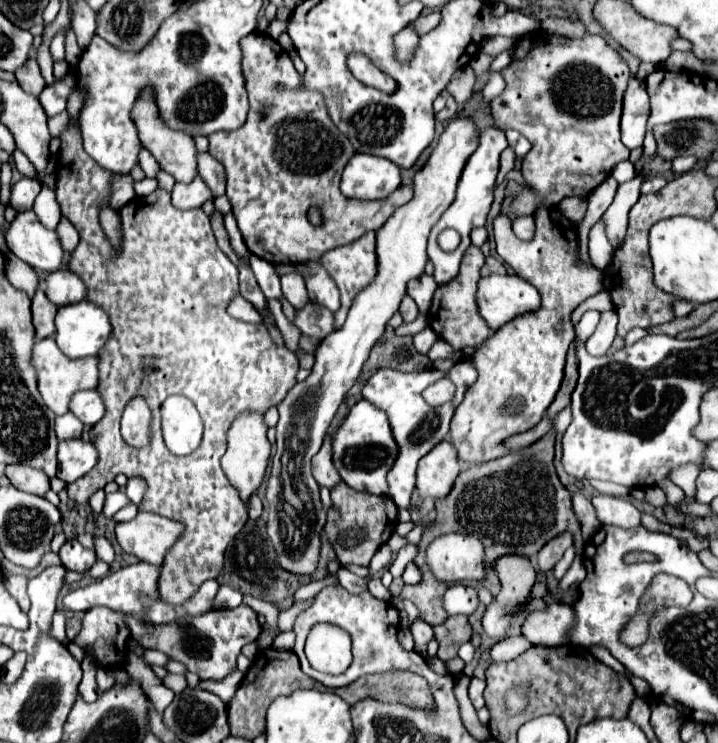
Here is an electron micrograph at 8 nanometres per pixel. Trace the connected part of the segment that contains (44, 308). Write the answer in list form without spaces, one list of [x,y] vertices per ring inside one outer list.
[[[37,288],[35,296],[33,296],[33,304],[31,304],[31,312],[33,312],[33,326],[35,326],[35,338],[43,340],[47,336],[53,336],[55,332],[55,312],[59,310],[57,304],[53,304],[47,294],[43,292],[43,288]]]

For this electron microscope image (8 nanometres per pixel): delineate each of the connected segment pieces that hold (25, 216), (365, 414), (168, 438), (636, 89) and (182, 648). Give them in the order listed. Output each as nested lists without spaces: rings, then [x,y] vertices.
[[[33,210],[19,212],[7,232],[7,244],[15,256],[35,270],[55,272],[63,264],[63,246],[57,230],[43,228]]]
[[[359,400],[347,414],[345,422],[337,430],[333,438],[333,462],[343,478],[351,488],[365,490],[375,496],[387,494],[387,472],[395,464],[395,456],[399,456],[399,446],[391,436],[391,424],[387,414],[381,408],[367,400]]]
[[[169,396],[161,406],[163,440],[177,456],[191,454],[203,436],[201,416],[191,400],[185,396]]]
[[[631,78],[623,98],[623,116],[621,116],[621,142],[629,150],[643,146],[647,118],[649,118],[649,96],[645,84],[639,78]]]
[[[239,606],[233,610],[207,610],[201,616],[183,616],[183,620],[171,624],[143,624],[139,618],[125,618],[125,624],[143,648],[161,650],[169,660],[185,664],[189,672],[195,672],[201,680],[221,680],[237,668],[237,656],[241,648],[259,638],[257,614],[249,606]]]

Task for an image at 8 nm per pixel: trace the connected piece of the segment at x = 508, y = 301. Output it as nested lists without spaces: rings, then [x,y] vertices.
[[[491,274],[479,280],[477,306],[489,328],[499,330],[517,316],[541,308],[541,296],[529,282],[519,276]]]

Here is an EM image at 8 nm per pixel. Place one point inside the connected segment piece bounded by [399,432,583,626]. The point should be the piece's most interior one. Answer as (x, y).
(517, 503)

